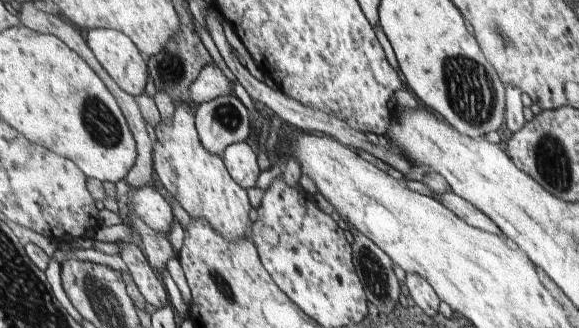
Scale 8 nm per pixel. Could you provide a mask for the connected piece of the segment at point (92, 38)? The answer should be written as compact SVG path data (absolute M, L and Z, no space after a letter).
M94 28L84 38L101 67L125 93L143 95L147 65L129 36L110 28Z

